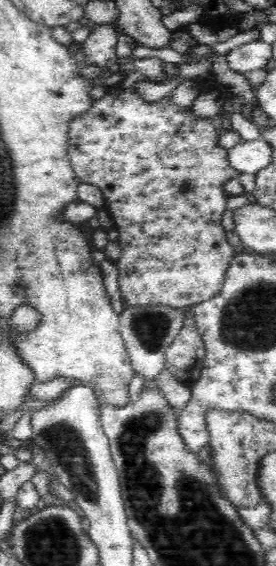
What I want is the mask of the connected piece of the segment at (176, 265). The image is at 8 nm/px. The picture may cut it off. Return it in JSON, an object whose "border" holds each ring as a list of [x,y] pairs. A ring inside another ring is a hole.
{"border":[[[124,89],[122,95],[106,95],[102,99],[92,103],[92,106],[82,114],[77,114],[69,123],[68,129],[68,157],[71,161],[72,167],[78,176],[81,183],[90,183],[96,185],[108,205],[108,211],[112,217],[120,217],[120,227],[118,229],[119,238],[117,244],[122,247],[120,259],[117,261],[118,268],[118,283],[121,293],[122,302],[129,307],[154,307],[161,305],[161,307],[168,307],[174,309],[186,309],[202,304],[204,301],[211,300],[212,297],[218,296],[220,290],[223,288],[224,279],[226,279],[228,268],[231,267],[232,260],[236,255],[237,249],[230,245],[226,240],[226,232],[222,225],[222,213],[226,209],[228,195],[224,191],[224,183],[228,179],[234,179],[242,175],[240,171],[234,169],[228,161],[228,149],[218,147],[218,135],[216,129],[221,127],[222,117],[216,115],[212,119],[200,119],[194,117],[194,113],[182,111],[178,105],[174,105],[170,101],[170,97],[166,97],[164,101],[156,103],[156,105],[149,105],[144,99],[138,97],[138,93],[134,89]]]}

